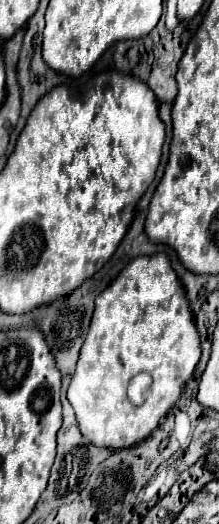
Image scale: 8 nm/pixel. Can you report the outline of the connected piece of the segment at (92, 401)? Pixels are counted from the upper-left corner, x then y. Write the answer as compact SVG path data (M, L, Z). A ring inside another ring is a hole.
M159 252L153 256L139 256L129 262L121 274L99 294L95 302L95 312L91 318L91 328L85 336L77 370L73 374L67 398L75 408L77 424L81 434L95 446L107 446L111 450L121 450L135 446L145 440L165 418L169 408L179 400L185 382L191 378L201 358L201 340L193 320L193 312L185 298L185 290L173 272L169 258ZM141 372L153 378L151 392L141 406L135 406L127 398L129 380Z

